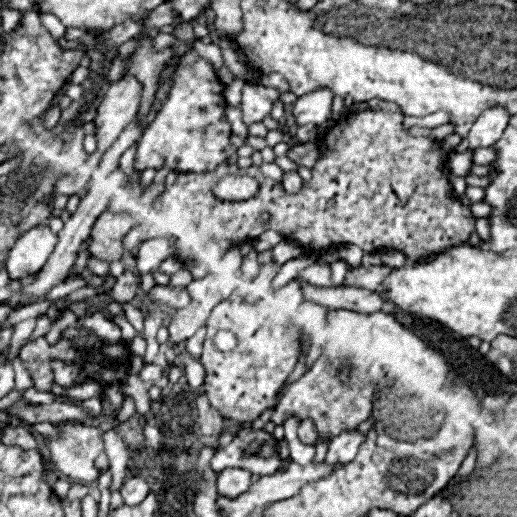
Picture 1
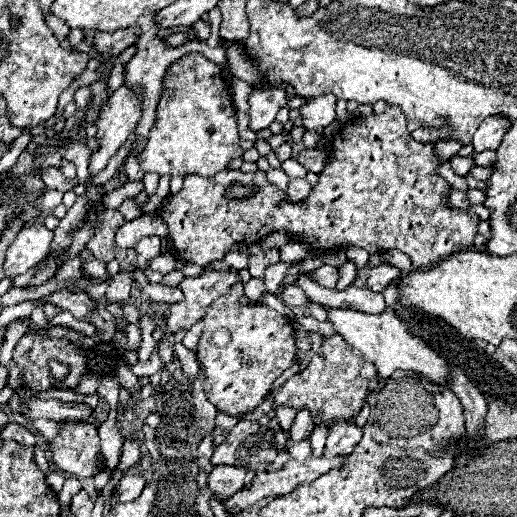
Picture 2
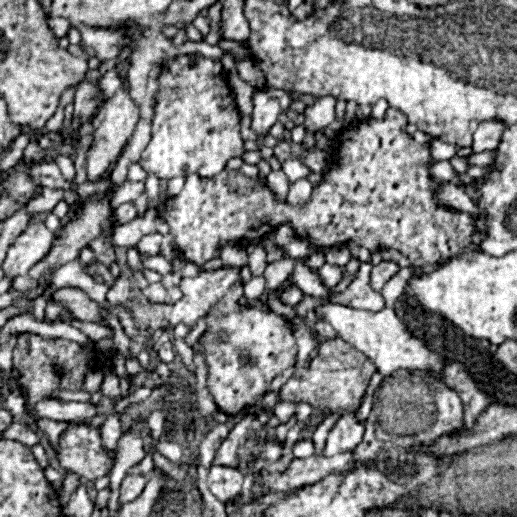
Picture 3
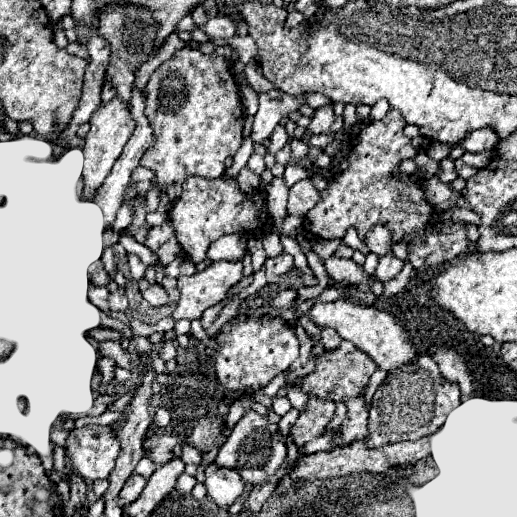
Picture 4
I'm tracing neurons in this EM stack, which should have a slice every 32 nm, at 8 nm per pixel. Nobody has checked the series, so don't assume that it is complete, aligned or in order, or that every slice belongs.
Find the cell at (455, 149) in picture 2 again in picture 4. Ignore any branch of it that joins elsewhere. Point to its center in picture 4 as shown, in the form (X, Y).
(439, 151)

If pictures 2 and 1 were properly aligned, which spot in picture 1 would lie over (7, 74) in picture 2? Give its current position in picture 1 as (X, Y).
(2, 71)

